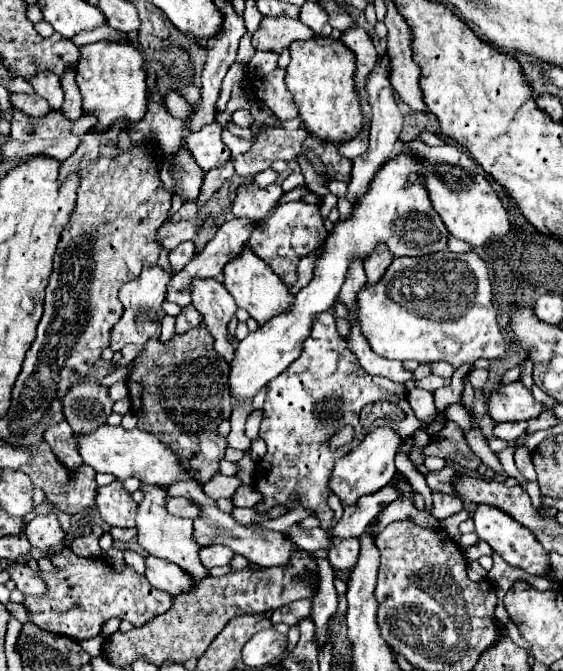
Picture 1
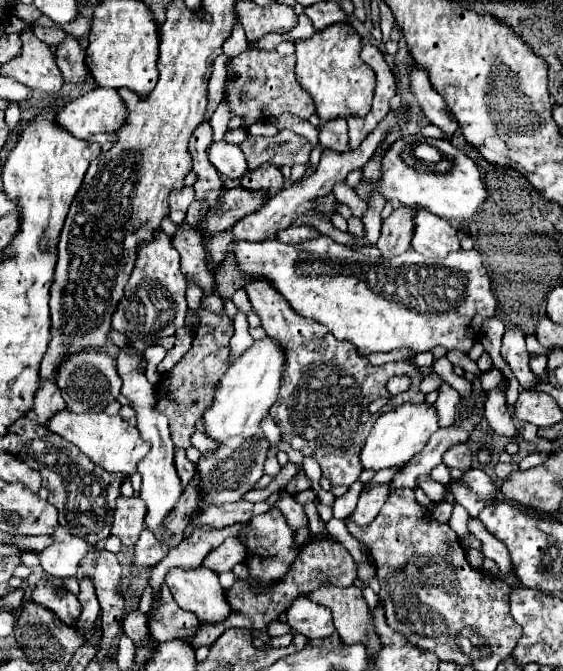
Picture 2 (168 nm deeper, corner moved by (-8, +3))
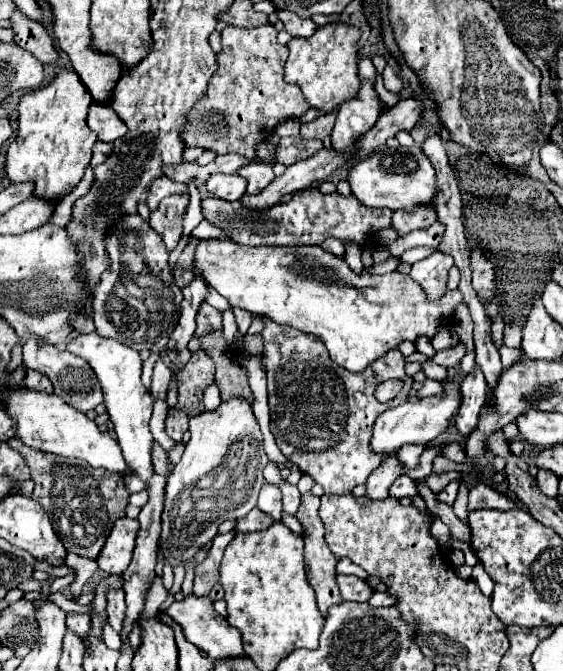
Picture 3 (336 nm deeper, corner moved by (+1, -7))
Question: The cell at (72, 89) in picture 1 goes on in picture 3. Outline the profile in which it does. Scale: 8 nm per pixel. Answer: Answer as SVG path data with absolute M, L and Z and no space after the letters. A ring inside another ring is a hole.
M19 9L13 11L11 19L11 29L13 29L13 39L19 47L31 51L43 65L49 65L57 59L57 51L53 47L51 37L43 29L41 23L35 23L33 19L27 19Z

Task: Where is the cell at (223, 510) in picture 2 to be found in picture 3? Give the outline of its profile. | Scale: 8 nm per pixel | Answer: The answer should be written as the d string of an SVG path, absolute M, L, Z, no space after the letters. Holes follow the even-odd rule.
M255 507L247 517L237 519L237 531L263 531L271 527L271 523L275 523L275 519L271 519L269 515L263 515L263 511Z

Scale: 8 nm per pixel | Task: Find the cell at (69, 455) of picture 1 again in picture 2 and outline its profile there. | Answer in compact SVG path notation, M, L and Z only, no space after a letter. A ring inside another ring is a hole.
M42 381L42 385L36 391L36 399L34 399L36 421L40 425L46 425L56 411L64 411L64 409L66 409L66 403L60 395L60 389L50 381Z

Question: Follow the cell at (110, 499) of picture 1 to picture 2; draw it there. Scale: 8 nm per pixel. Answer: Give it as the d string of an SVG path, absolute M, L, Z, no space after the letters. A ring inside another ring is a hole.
M138 495L120 497L114 509L112 535L120 537L124 545L132 547L138 541L140 531L144 529L144 515L146 515L146 505Z

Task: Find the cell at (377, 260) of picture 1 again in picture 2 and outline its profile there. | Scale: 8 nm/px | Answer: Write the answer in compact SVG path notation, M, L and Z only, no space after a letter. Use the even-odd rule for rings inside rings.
M400 207L392 211L392 215L382 223L382 233L376 247L384 257L396 257L410 249L410 239L414 231L412 221L414 211L410 207Z

